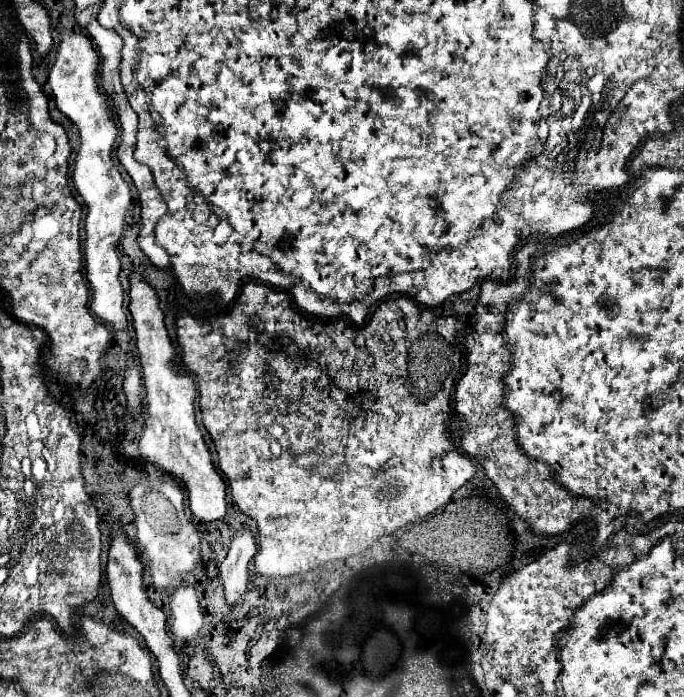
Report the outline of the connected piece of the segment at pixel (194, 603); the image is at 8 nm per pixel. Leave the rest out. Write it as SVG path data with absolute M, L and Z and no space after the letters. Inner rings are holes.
M180 586L170 594L170 610L172 610L172 634L182 640L192 640L200 634L204 626L204 614L196 598L196 590L192 586Z

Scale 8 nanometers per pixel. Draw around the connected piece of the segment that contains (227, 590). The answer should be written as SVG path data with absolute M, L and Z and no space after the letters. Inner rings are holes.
M242 530L230 544L228 556L220 566L224 596L230 606L236 606L248 584L248 562L256 554L256 542L250 530Z

